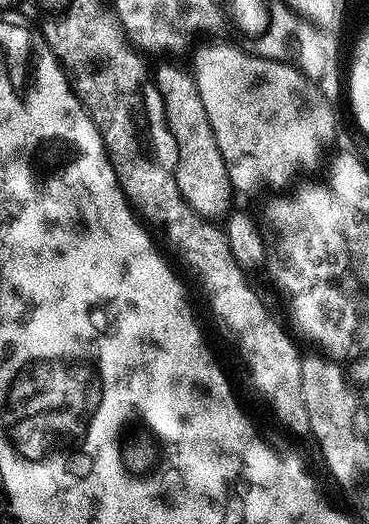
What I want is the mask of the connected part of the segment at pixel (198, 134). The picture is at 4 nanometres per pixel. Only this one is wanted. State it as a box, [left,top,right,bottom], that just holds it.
[151,68,235,219]

